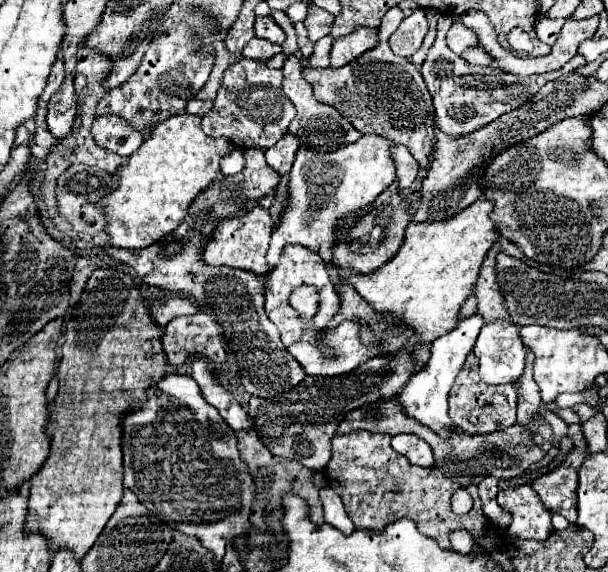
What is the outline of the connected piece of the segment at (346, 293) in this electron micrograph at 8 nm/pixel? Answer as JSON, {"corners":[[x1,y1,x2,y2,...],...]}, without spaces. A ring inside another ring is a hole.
{"corners":[[342,279,342,295,340,295,340,313,337,313,334,319,329,323,328,328,334,329,342,321,352,320,355,322,364,322,369,325,384,320,384,315,374,315,370,311,370,307,366,307,364,299,358,299,358,293,354,291,354,287,350,287,346,283,346,279]]}

